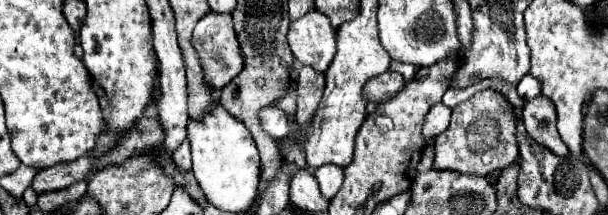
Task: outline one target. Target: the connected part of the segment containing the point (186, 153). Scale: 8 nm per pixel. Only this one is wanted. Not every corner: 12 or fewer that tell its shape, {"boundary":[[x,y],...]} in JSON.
{"boundary":[[184,141],[174,153],[172,159],[180,167],[190,171],[190,149]]}

